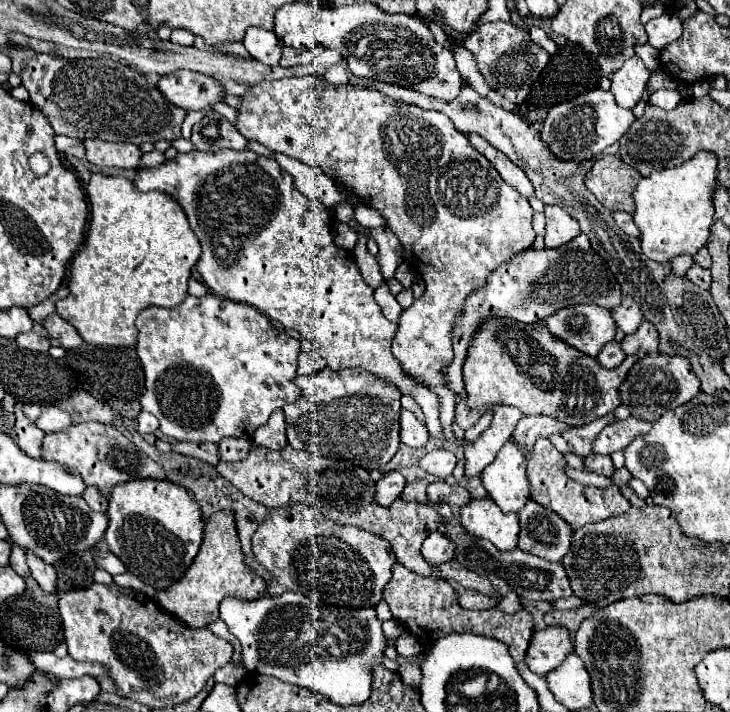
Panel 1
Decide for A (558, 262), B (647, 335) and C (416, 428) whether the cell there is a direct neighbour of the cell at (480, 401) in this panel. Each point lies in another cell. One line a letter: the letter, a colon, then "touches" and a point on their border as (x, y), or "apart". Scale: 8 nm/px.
A: touches (466, 352)
B: touches (634, 354)
C: apart

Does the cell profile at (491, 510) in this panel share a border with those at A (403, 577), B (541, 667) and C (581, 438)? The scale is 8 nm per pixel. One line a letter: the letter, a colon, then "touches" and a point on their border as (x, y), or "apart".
A: apart
B: apart
C: apart

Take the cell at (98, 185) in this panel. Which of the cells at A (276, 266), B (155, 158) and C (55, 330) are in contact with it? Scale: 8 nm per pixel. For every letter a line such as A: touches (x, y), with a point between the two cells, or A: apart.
A: touches (180, 207)
B: apart
C: touches (72, 325)

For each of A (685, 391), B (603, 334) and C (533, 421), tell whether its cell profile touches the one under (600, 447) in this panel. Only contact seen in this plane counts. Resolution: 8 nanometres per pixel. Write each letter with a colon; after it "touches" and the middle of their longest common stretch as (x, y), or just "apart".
A: touches (642, 419)
B: apart
C: apart

